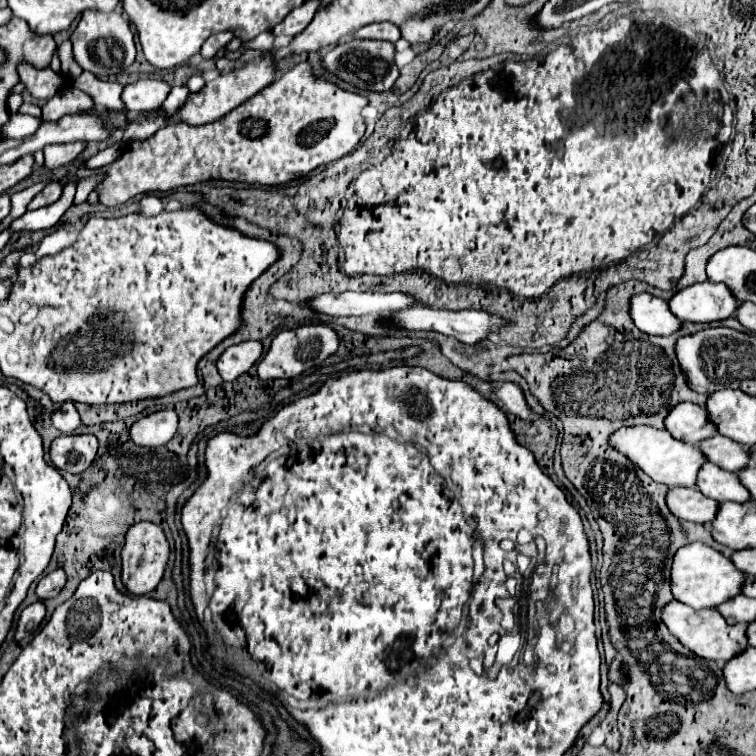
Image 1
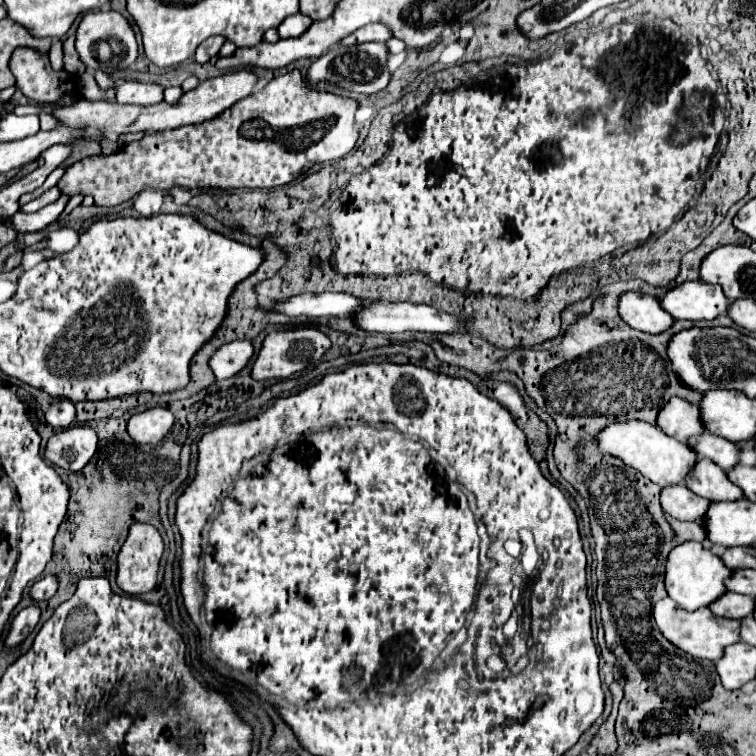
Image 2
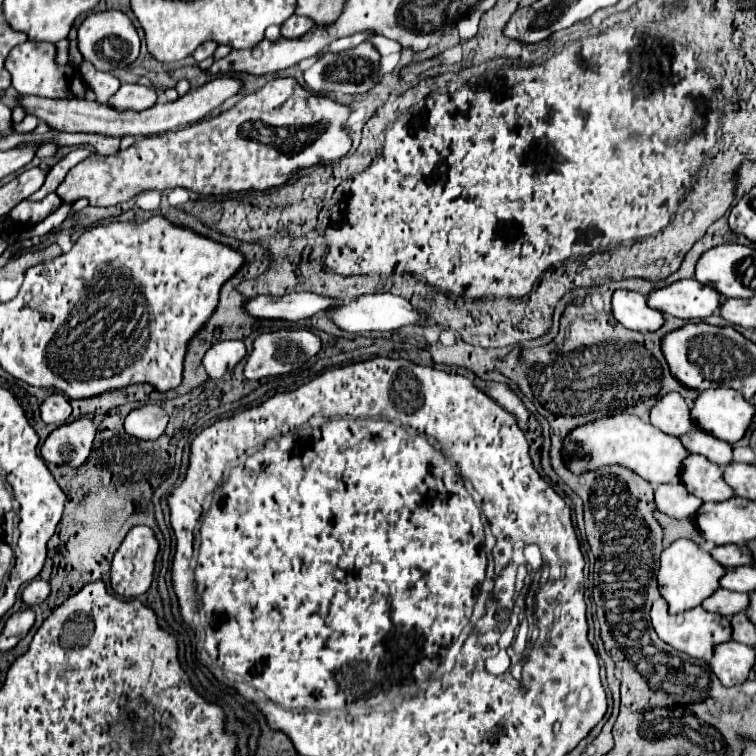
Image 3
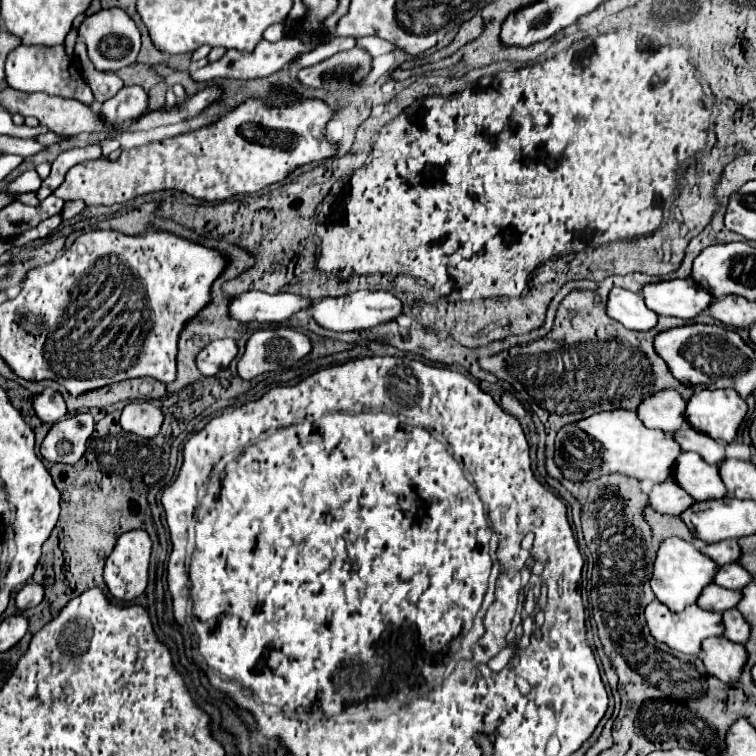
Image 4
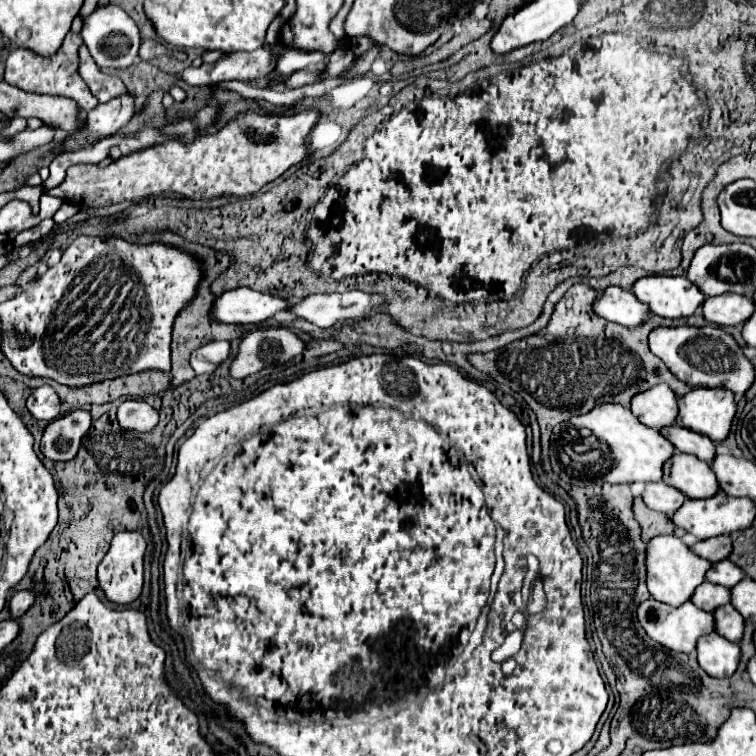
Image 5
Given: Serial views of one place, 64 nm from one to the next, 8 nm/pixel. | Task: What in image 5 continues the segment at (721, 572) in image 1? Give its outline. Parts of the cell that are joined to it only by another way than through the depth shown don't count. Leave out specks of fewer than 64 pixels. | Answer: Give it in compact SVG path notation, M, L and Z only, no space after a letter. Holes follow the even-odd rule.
M654 536L646 544L646 586L652 598L666 602L670 606L680 606L684 600L690 600L698 584L704 582L706 570L712 566L708 560L696 556L680 538L676 536Z

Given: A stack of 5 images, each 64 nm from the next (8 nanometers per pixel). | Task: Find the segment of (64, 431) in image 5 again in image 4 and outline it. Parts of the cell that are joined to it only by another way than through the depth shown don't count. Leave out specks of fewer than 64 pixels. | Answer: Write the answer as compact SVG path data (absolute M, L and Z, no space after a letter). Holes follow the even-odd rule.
M88 412L68 414L60 422L52 424L40 446L40 454L48 462L76 464L86 450L86 440L90 438L92 430L94 420Z

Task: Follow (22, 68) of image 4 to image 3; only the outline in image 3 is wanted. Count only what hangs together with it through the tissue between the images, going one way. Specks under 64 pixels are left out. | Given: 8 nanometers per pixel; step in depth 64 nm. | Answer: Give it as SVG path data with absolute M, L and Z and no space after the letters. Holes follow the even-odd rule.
M24 42L6 58L6 70L12 74L12 86L20 94L46 98L86 98L86 84L76 68L56 62L56 46L48 42Z

